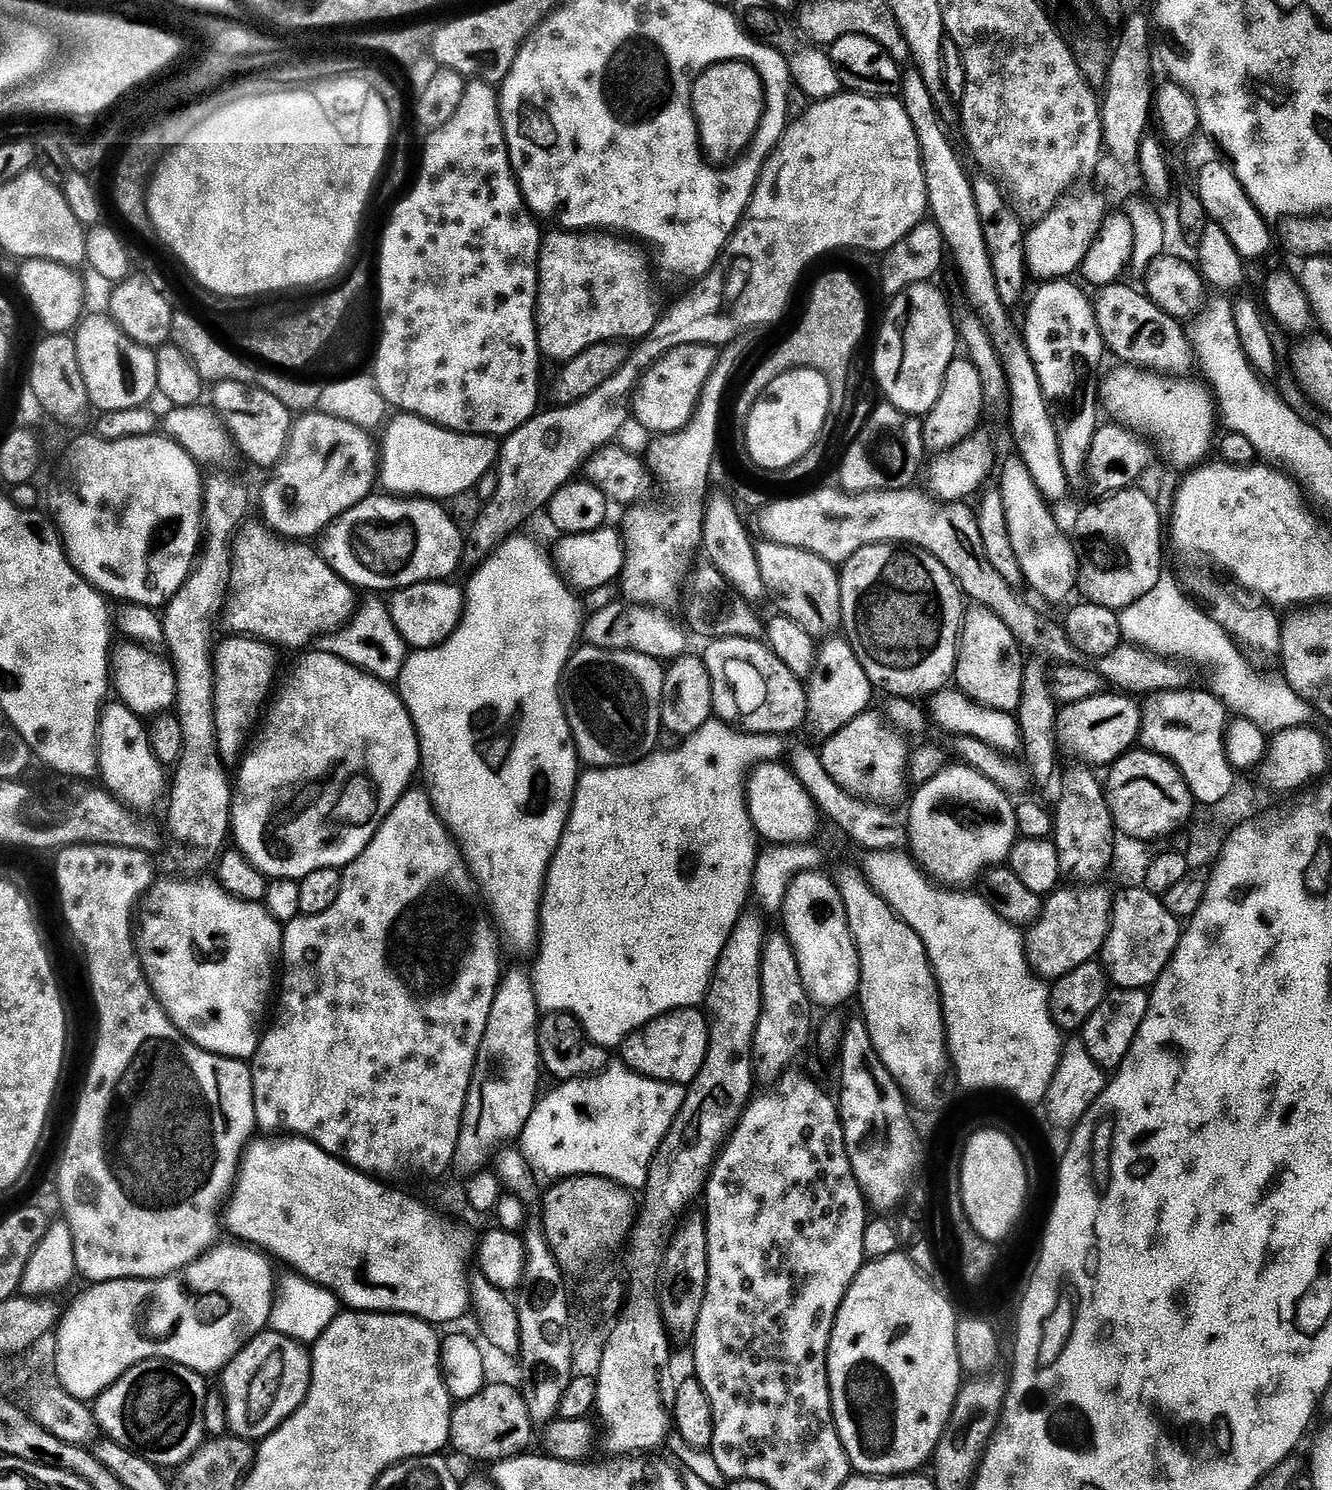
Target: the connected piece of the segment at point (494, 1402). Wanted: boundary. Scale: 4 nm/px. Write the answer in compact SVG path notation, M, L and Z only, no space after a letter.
M489 1383L483 1392L474 1398L459 1401L453 1407L450 1422L450 1444L468 1460L490 1460L497 1462L527 1453L532 1440L534 1423L520 1388L508 1384Z

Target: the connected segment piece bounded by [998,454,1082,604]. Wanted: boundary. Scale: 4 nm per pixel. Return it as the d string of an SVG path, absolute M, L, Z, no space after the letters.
M1016 454L1001 463L998 489L1003 498L1008 536L1016 555L1023 581L1042 598L1052 604L1064 603L1080 582L1082 562L1067 536L1057 526L1051 507L1041 496L1023 460Z

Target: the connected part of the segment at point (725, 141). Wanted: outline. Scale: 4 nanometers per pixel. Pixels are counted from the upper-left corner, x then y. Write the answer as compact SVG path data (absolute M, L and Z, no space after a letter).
M728 60L705 70L692 87L692 113L705 159L714 166L724 166L751 147L767 108L764 83L752 64Z

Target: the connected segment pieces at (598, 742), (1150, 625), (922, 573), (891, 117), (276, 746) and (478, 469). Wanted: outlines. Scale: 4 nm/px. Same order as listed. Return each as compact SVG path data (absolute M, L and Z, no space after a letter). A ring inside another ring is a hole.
M580 646L568 661L566 679L562 684L564 712L570 722L572 737L581 761L589 769L617 768L623 764L637 764L657 751L662 735L661 708L664 700L665 669L661 661L638 652L622 649L600 649Z
M1168 578L1160 579L1158 586L1154 586L1154 590L1150 590L1150 594L1146 594L1146 598L1138 598L1138 602L1123 609L1119 613L1119 618L1120 629L1124 631L1124 640L1129 644L1134 644L1138 648L1146 648L1160 656L1175 658L1180 662L1194 660L1198 664L1209 664L1212 668L1221 668L1224 671L1224 692L1222 691L1224 707L1239 714L1245 720L1252 720L1255 724L1259 724L1265 734L1285 732L1291 728L1303 728L1311 721L1308 719L1314 716L1308 701L1303 700L1290 685L1267 684L1262 678L1264 676L1247 663L1226 630L1222 626L1218 626L1217 622L1212 621L1203 607L1195 608L1176 589L1174 581L1168 580Z
M868 544L847 557L843 564L839 573L842 632L862 670L869 676L873 689L880 691L881 688L892 698L928 698L944 692L956 675L956 658L960 654L966 611L966 597L950 570L946 570L938 558L917 554L896 544Z
M844 90L839 96L829 100L815 101L804 115L789 123L783 140L780 141L779 147L771 157L770 164L776 167L774 179L779 184L779 190L773 189L771 175L764 174L760 177L759 185L752 193L752 202L747 210L747 215L750 218L745 219L737 228L735 237L729 240L727 253L722 258L723 263L726 262L729 268L727 271L738 279L743 277L743 284L748 286L748 292L744 292L744 300L740 300L740 304L734 303L736 324L753 324L754 326L757 321L765 320L775 320L778 323L778 317L783 311L784 300L787 299L787 290L790 289L792 281L799 275L800 268L803 268L804 264L807 264L808 260L816 256L817 253L827 251L829 254L836 254L839 248L865 248L868 252L884 254L888 249L894 247L900 239L906 238L929 215L927 182L924 177L923 154L920 152L918 134L914 123L910 122L902 100L894 96L864 96L860 92ZM792 226L794 226L794 232L792 236L788 236L788 232L784 228Z
M308 650L303 653L304 656L292 668L292 673L288 676L288 681L280 688L280 693L275 693L274 699L271 701L270 707L267 709L266 718L268 721L264 724L264 729L260 732L260 741L252 748L252 753L244 760L244 765L240 768L240 773L235 773L234 776L234 795L232 798L232 830L231 835L234 837L234 844L238 851L251 862L256 869L264 875L269 881L275 882L277 880L295 880L297 882L304 880L306 874L314 874L314 870L326 870L327 868L339 868L341 870L353 864L358 858L358 854L362 854L362 850L366 850L366 846L374 838L374 834L382 826L384 819L390 814L390 810L394 810L394 806L404 796L409 788L413 787L414 781L412 780L421 771L422 765L420 763L420 739L416 737L416 727L412 721L412 715L408 713L408 708L404 704L404 699L401 698L399 691L391 683L374 678L369 672L364 672L360 668L356 668L350 662L346 662L342 658L338 658L332 654L326 654L319 650Z
M393 415L383 432L384 445L378 448L378 480L384 483L385 493L400 498L448 502L451 496L471 493L480 479L493 471L501 449L493 437L461 436L421 416Z

